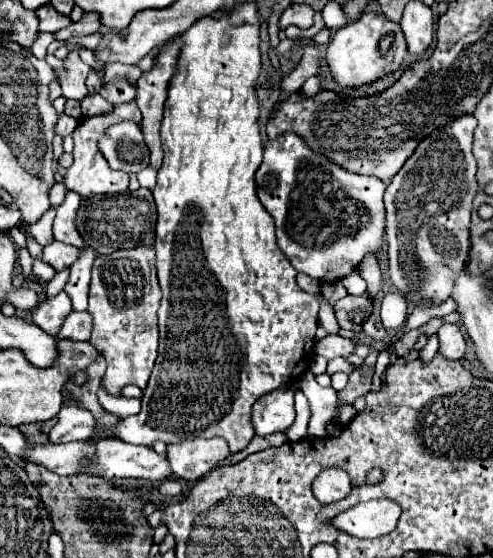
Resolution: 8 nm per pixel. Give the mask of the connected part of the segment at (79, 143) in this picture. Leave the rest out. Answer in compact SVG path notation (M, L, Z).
M135 101L125 103L121 107L115 107L113 113L103 115L103 117L87 117L85 121L81 121L81 125L73 131L73 141L75 141L75 149L73 149L73 165L67 169L65 175L65 185L69 191L79 193L83 199L89 199L93 195L115 195L115 193L123 193L129 187L129 175L123 171L113 171L109 169L109 165L105 163L105 159L101 157L101 151L97 149L97 139L105 133L105 129L117 121L141 121L141 111L137 107Z

